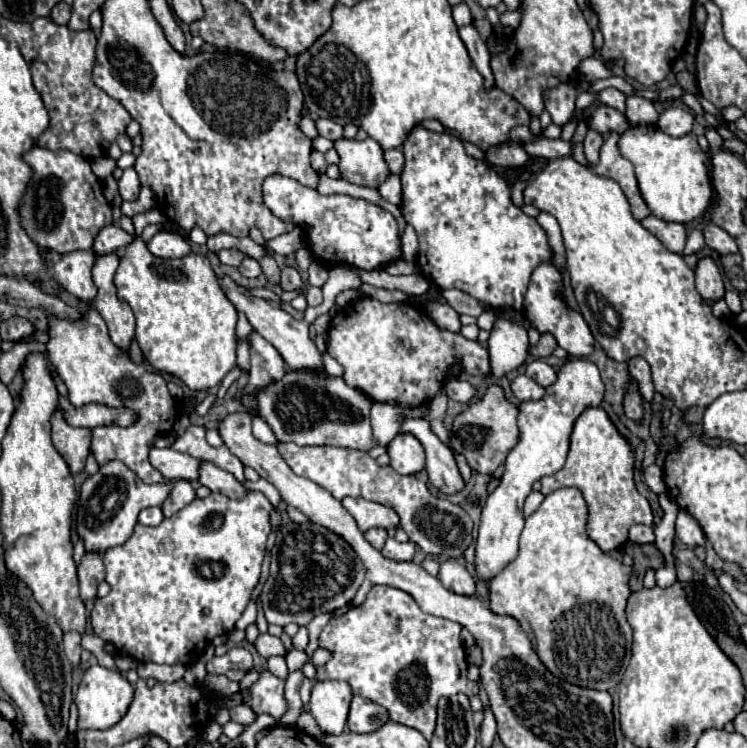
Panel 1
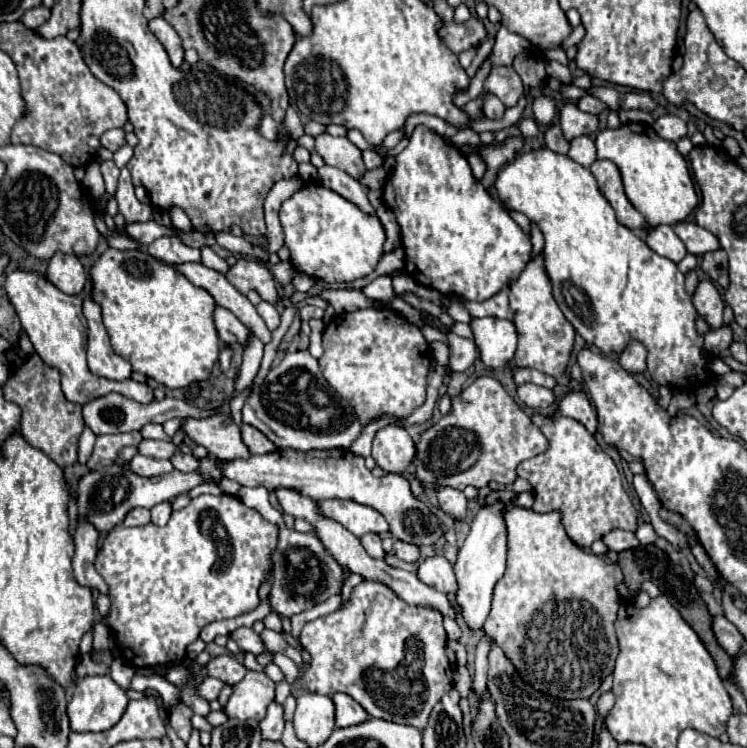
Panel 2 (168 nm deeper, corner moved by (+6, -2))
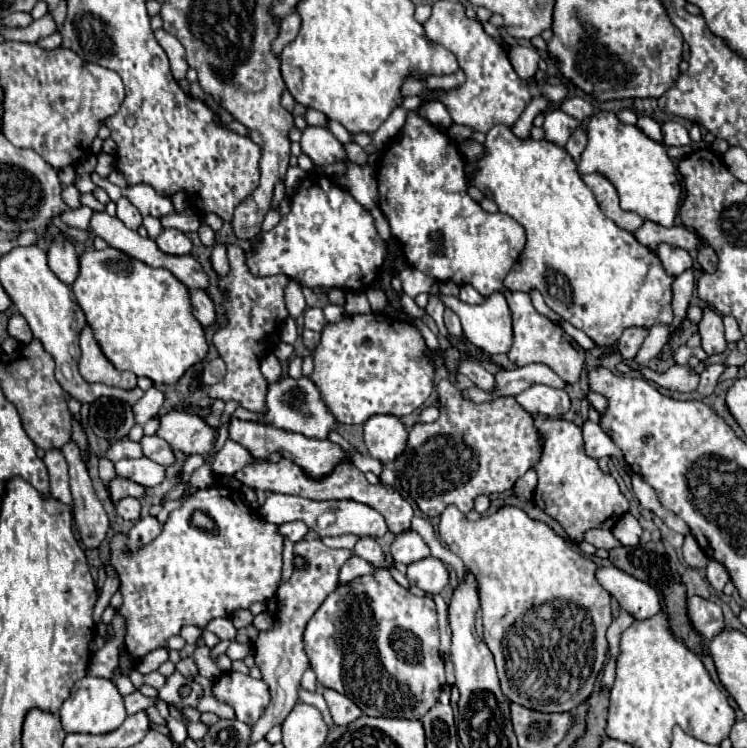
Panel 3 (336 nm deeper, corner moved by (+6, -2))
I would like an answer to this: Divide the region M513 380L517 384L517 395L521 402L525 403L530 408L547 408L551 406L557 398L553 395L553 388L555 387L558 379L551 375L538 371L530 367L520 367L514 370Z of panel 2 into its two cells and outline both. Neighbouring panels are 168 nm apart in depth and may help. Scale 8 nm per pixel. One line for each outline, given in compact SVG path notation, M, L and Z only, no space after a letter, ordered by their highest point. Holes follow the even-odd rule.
M520 367L514 370L513 380L517 386L522 383L529 382L552 390L558 381L557 378L552 377L551 375L546 375L545 373L538 371L538 369L533 369L530 367Z
M529 382L517 386L517 395L521 402L530 408L547 408L557 401L552 389Z

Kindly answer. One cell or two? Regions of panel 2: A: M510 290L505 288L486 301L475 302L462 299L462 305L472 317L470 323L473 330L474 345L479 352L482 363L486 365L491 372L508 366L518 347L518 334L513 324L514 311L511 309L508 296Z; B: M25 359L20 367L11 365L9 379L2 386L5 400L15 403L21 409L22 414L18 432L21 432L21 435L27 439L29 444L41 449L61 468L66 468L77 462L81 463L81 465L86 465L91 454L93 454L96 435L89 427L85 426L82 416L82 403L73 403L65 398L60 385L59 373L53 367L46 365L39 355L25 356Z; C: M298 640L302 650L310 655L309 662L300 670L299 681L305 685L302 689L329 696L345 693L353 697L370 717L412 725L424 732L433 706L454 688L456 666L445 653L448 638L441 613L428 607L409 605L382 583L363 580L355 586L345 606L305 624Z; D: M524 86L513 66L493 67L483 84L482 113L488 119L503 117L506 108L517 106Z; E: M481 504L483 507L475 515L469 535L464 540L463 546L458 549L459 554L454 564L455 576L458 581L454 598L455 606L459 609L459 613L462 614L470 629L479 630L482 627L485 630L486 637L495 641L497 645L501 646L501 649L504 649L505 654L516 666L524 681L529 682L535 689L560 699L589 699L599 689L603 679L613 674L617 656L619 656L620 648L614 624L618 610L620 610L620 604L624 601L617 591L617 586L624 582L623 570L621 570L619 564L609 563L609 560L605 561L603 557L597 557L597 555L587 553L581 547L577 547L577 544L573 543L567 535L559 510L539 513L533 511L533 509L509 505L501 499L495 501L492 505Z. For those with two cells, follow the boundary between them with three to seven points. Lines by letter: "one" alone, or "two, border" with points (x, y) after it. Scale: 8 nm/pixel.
A: two, border (472, 318), (491, 316), (511, 321)
B: two, border (86, 426), (80, 432), (78, 439), (78, 461)
C: one
D: two, border (483, 93), (485, 91), (492, 92), (505, 108)
E: two, border (509, 505), (504, 512), (507, 534), (506, 565), (492, 590), (489, 612), (482, 626)

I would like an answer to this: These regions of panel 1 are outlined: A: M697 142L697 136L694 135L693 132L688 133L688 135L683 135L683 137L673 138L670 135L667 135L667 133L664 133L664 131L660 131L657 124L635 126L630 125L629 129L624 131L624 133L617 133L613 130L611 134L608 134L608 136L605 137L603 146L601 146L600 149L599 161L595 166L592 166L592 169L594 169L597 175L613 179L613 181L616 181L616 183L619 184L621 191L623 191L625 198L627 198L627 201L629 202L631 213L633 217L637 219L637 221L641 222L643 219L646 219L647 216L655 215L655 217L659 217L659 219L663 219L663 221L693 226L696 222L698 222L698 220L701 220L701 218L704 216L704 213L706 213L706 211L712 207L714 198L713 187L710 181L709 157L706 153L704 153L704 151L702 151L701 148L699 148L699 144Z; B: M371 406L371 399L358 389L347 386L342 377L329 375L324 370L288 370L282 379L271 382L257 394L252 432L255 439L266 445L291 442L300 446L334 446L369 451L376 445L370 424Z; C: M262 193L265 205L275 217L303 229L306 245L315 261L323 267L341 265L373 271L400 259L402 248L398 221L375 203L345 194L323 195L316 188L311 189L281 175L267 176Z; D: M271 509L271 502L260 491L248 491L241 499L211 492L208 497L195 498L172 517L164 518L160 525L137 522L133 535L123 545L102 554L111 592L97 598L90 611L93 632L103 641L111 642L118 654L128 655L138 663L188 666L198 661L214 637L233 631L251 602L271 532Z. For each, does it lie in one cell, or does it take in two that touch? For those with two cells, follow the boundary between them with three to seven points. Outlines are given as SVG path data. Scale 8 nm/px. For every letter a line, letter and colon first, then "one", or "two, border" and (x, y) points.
A: two, border (620, 133), (616, 140), (616, 147), (632, 165), (640, 196), (652, 214)
B: two, border (255, 415), (270, 428), (277, 442)
C: one
D: one

